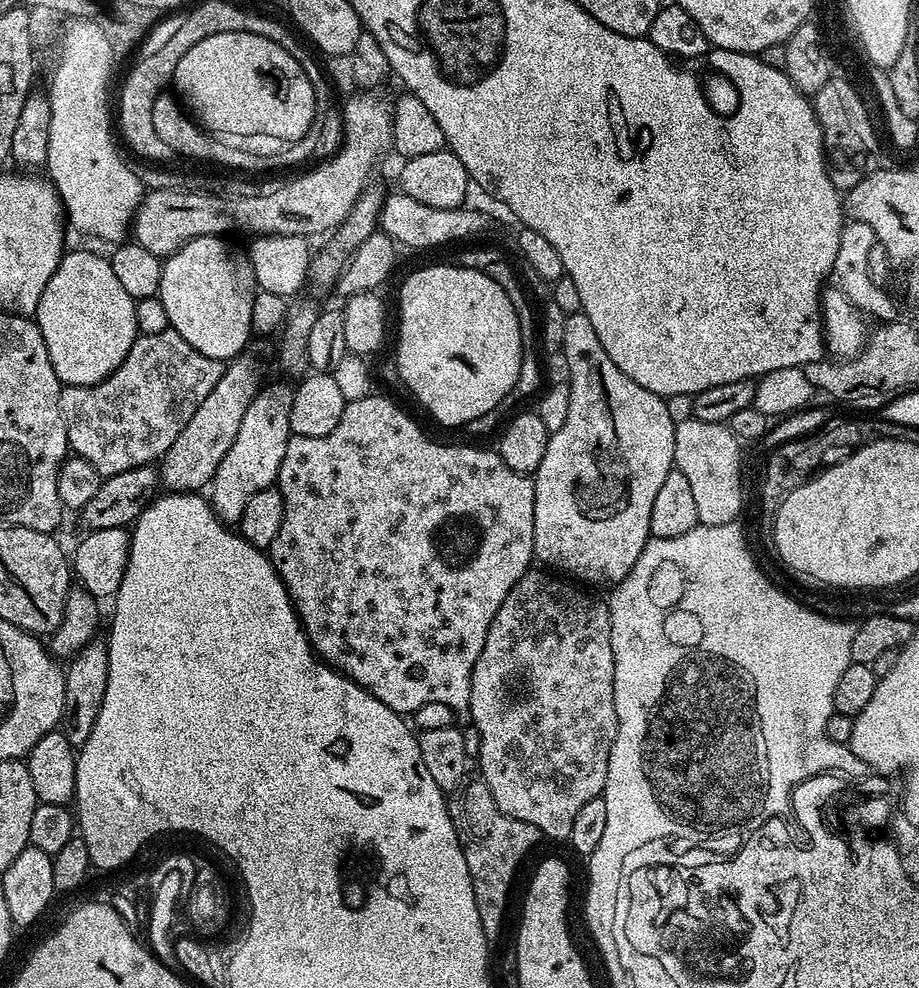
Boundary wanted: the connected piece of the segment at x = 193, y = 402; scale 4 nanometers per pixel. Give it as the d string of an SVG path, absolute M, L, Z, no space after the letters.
M168 327L162 334L137 335L136 340L126 354L126 358L122 362L122 366L118 366L118 370L114 370L114 374L110 374L102 382L91 384L85 388L74 386L73 384L61 387L60 409L62 410L62 418L66 422L69 449L75 455L82 457L86 462L90 462L90 466L94 466L94 470L98 470L98 474L102 478L121 474L126 470L134 470L135 467L155 465L166 454L166 450L170 450L170 446L174 446L174 438L178 438L178 434L182 434L182 426L186 426L186 422L190 422L190 418L194 418L194 410L198 410L198 406L202 406L206 394L210 394L210 390L214 390L218 378L222 378L225 367L225 361L206 358L206 354L194 350L194 346L190 346L190 342L186 342L186 338L178 335L173 328Z

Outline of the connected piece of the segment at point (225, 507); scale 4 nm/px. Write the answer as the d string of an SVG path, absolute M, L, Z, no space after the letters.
M265 383L256 393L254 402L250 402L250 406L246 406L246 414L242 414L242 426L238 426L234 446L230 446L226 458L222 458L207 486L206 499L214 514L229 526L239 525L242 510L246 510L246 502L250 502L252 495L258 494L258 490L273 487L280 479L282 458L286 458L286 442L293 436L290 402L294 388L288 384Z

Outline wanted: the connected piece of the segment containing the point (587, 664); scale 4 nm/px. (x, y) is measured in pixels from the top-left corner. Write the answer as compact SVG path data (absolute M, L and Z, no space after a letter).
M530 570L525 576L515 584L510 590L510 594L506 594L506 602L502 602L502 606L498 606L498 614L494 614L494 622L490 622L490 630L486 634L486 646L482 646L482 654L478 654L478 662L474 662L474 674L472 675L472 685L470 686L470 702L468 703L468 712L472 720L471 727L478 730L480 735L480 755L478 763L480 763L479 779L484 781L484 785L490 790L490 794L494 798L494 802L498 802L498 810L502 810L502 814L506 814L510 818L518 818L522 822L530 822L530 826L538 826L541 837L552 840L567 841L574 817L577 816L579 808L586 802L590 802L590 798L598 798L602 795L606 786L606 770L610 762L610 746L614 746L614 738L618 730L618 714L614 710L614 650L610 642L610 614L608 613L608 605L603 599L599 600L596 596L591 596L588 592L579 592L577 585L572 582L565 582L563 579L557 578L555 575L549 574L547 571L536 572Z

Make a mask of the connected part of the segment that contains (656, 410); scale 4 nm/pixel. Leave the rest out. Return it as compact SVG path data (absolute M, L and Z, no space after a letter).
M583 310L565 315L566 331L562 333L562 346L564 347L564 367L566 369L566 383L570 390L570 410L566 410L566 422L555 425L554 431L548 437L546 454L542 454L542 462L534 474L536 493L534 494L534 556L549 569L571 578L573 581L585 580L588 584L608 584L615 586L628 577L634 562L638 562L638 554L647 546L650 539L650 509L654 507L654 498L658 494L666 474L674 470L676 459L674 458L674 434L676 423L671 420L667 409L665 397L646 390L646 386L638 386L634 378L626 378L614 362L610 362L610 354L602 350L602 342L598 342L598 334L594 334L594 326L590 326L590 318L586 318Z

